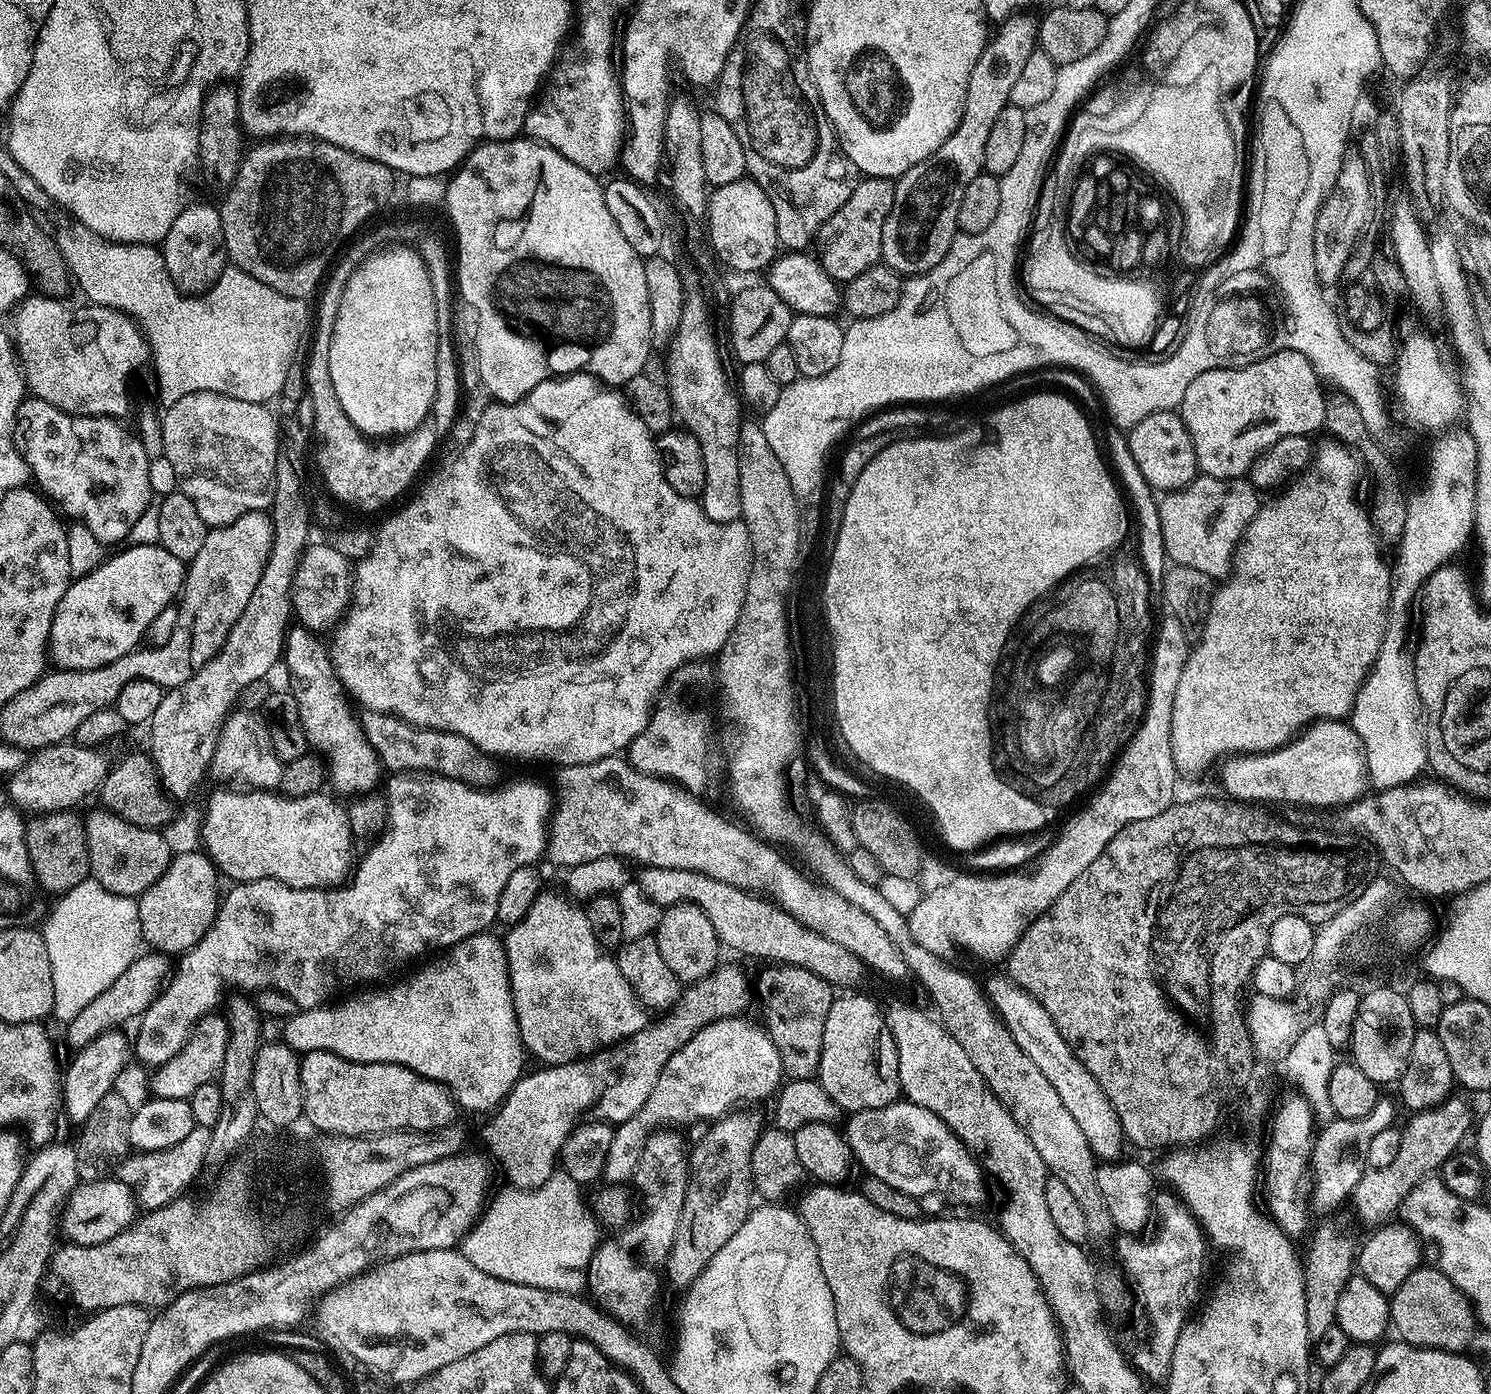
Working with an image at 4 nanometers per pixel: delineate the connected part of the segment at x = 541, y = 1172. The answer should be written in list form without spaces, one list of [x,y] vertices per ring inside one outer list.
[[[726,964],[697,984],[687,985],[671,1008],[629,1040],[621,1040],[573,1064],[540,1066],[537,1072],[521,1076],[484,1128],[484,1140],[504,1167],[511,1187],[529,1189],[545,1184],[557,1171],[560,1148],[577,1124],[603,1120],[615,1126],[634,1118],[646,1106],[662,1066],[702,1026],[743,1013],[740,1011],[748,1004],[748,976],[742,969]]]

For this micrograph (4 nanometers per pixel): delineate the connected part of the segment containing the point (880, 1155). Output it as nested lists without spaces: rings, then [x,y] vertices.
[[[901,1098],[894,1101],[893,1104],[887,1104],[881,1108],[875,1108],[874,1110],[862,1110],[861,1112],[853,1112],[847,1117],[846,1125],[848,1124],[848,1132],[846,1128],[846,1139],[852,1155],[854,1157],[855,1163],[860,1164],[865,1168],[867,1175],[869,1177],[874,1177],[883,1180],[887,1185],[894,1187],[895,1190],[901,1191],[902,1194],[915,1196],[917,1198],[924,1195],[934,1195],[937,1198],[944,1196],[949,1196],[952,1200],[957,1200],[960,1204],[976,1204],[984,1196],[984,1178],[986,1179],[986,1172],[982,1167],[979,1159],[972,1155],[972,1151],[968,1149],[965,1144],[958,1139],[951,1130],[946,1126],[946,1122],[942,1122],[942,1118],[938,1118],[938,1114],[930,1114],[930,1110],[926,1110],[922,1106],[917,1104],[911,1104],[907,1098]]]

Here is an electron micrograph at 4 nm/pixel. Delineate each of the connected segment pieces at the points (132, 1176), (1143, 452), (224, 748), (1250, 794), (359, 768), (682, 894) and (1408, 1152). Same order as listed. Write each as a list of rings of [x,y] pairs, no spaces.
[[[196,1127],[178,1142],[178,1146],[170,1146],[166,1150],[157,1152],[139,1152],[128,1154],[119,1161],[120,1172],[118,1178],[127,1184],[136,1197],[137,1205],[141,1209],[165,1208],[173,1200],[179,1199],[193,1187],[195,1180],[204,1171],[206,1146],[210,1146],[210,1128]]]
[[[1179,411],[1146,414],[1146,418],[1142,418],[1142,422],[1138,422],[1132,428],[1127,429],[1126,436],[1128,436],[1128,452],[1132,455],[1132,460],[1136,463],[1136,468],[1140,471],[1141,478],[1150,487],[1157,488],[1157,493],[1163,494],[1173,492],[1179,488],[1185,488],[1188,483],[1196,479],[1198,469],[1196,467],[1194,446],[1190,442],[1190,434],[1182,422]]]
[[[229,712],[218,733],[216,750],[210,763],[211,775],[221,776],[232,783],[229,785],[243,786],[248,790],[276,790],[279,789],[283,769],[284,764],[278,754],[274,754],[274,746],[270,746],[265,721],[255,712]]]
[[[1317,720],[1273,752],[1238,754],[1223,764],[1220,780],[1228,791],[1225,793],[1245,802],[1339,809],[1361,799],[1370,784],[1362,742],[1351,723],[1344,720]]]
[[[303,626],[289,627],[282,656],[283,667],[288,667],[287,687],[298,702],[298,714],[302,718],[302,730],[308,739],[309,749],[322,757],[330,784],[333,784],[341,792],[341,794],[339,793],[341,797],[356,798],[361,794],[371,793],[375,789],[372,787],[380,780],[382,765],[374,746],[368,741],[368,734],[364,730],[361,717],[356,717],[357,709],[350,703],[344,690],[344,683],[340,681],[334,670],[329,649],[326,647],[325,641],[323,644],[320,639],[321,637],[317,633]]]
[[[644,866],[639,871],[638,883],[646,898],[661,906],[698,906],[702,914],[710,918],[710,923],[714,925],[714,934],[718,934],[725,949],[733,948],[744,956],[757,956],[760,960],[777,960],[777,965],[780,966],[805,968],[818,974],[818,978],[822,978],[836,990],[859,989],[856,987],[866,974],[866,967],[858,957],[850,954],[846,946],[838,946],[838,942],[830,942],[830,938],[822,938],[822,934],[802,926],[802,922],[795,920],[790,913],[763,895],[730,886],[730,882],[718,882],[718,878],[710,878],[710,874],[702,874],[698,870]]]
[[[1445,1102],[1434,1108],[1425,1108],[1417,1111],[1408,1120],[1408,1125],[1400,1128],[1402,1138],[1402,1150],[1390,1163],[1381,1168],[1368,1168],[1354,1186],[1350,1197],[1350,1205],[1356,1211],[1360,1220],[1365,1220],[1371,1226],[1387,1224],[1393,1219],[1392,1216],[1404,1207],[1406,1194],[1418,1186],[1427,1176],[1433,1175],[1461,1147],[1464,1140],[1464,1131],[1468,1124],[1464,1116],[1456,1108],[1451,1108],[1451,1103]]]

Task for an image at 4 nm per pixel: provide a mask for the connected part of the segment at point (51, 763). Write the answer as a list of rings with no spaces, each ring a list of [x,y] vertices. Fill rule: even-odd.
[[[65,742],[52,744],[49,748],[33,751],[25,759],[21,768],[11,773],[12,780],[6,785],[9,800],[24,814],[39,814],[42,812],[67,812],[75,809],[75,804],[80,804],[88,795],[95,793],[108,776],[109,761],[104,761],[103,751],[95,748],[86,748],[83,744]]]

